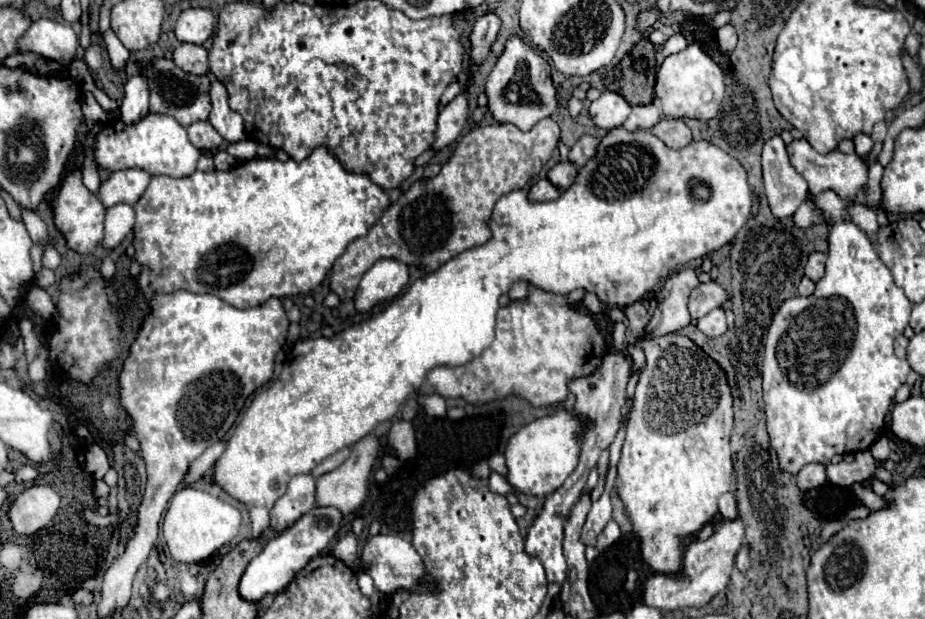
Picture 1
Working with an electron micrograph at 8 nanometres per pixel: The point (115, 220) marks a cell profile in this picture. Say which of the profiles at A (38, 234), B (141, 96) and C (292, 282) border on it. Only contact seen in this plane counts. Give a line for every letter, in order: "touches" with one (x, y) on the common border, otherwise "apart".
A: apart
B: apart
C: touches (134, 216)

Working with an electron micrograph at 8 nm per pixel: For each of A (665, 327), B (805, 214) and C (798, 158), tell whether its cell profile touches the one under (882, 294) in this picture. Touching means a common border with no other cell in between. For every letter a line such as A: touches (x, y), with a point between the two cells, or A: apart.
A: apart
B: touches (818, 207)
C: touches (829, 190)

